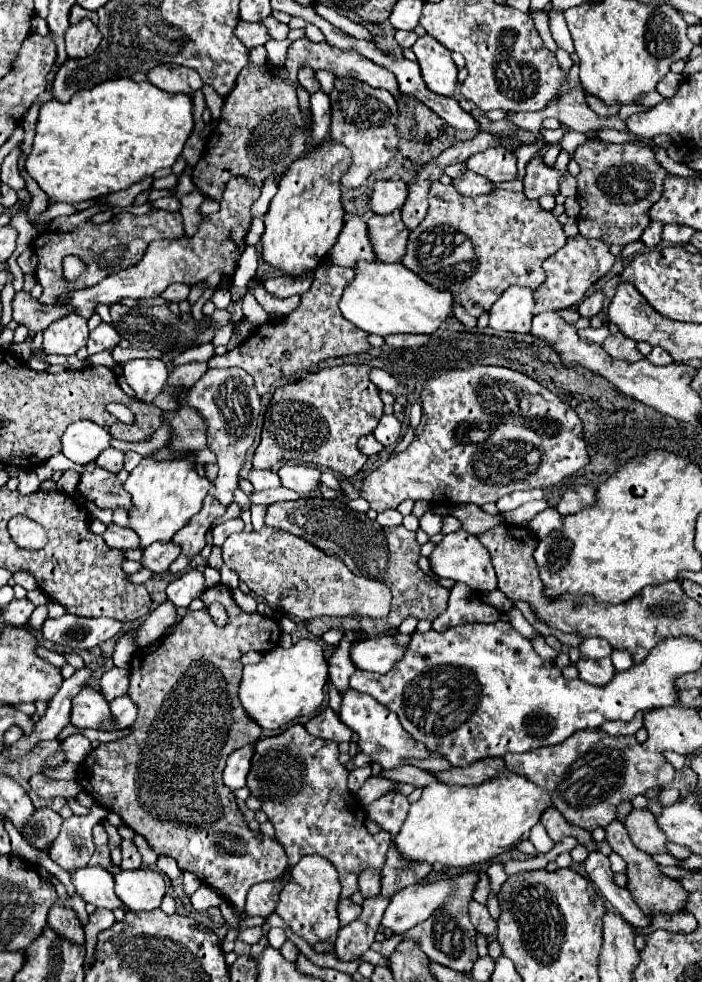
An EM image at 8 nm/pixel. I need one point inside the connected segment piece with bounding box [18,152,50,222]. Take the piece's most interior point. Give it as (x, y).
(39, 200)

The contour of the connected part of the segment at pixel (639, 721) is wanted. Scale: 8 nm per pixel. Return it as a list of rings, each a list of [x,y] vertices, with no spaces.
[[[641,711],[641,713],[637,713],[637,715],[633,717],[631,723],[629,723],[629,721],[603,723],[601,729],[607,731],[607,733],[611,733],[611,735],[635,735],[635,733],[641,729],[641,725],[643,725],[643,717],[645,717],[645,713],[649,713],[649,711]]]

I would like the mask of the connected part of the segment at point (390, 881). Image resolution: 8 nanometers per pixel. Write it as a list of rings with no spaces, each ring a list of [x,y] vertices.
[[[395,847],[389,849],[385,867],[381,871],[381,895],[391,899],[401,889],[409,887],[411,883],[421,883],[431,873],[431,865],[427,863],[409,863],[405,861]]]

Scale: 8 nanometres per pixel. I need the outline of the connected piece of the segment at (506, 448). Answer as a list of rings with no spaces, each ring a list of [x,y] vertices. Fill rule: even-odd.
[[[473,365],[469,369],[455,369],[431,379],[421,391],[421,409],[423,419],[411,445],[401,455],[387,459],[363,481],[361,497],[367,499],[371,509],[377,513],[397,507],[405,499],[427,503],[437,501],[445,505],[473,503],[481,507],[519,489],[547,489],[559,485],[565,477],[571,477],[589,461],[583,423],[579,421],[575,409],[565,405],[561,397],[535,379],[507,367]],[[501,385],[515,393],[517,403],[503,403]]]

